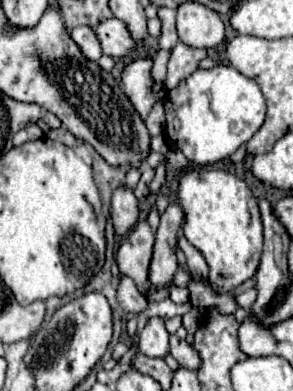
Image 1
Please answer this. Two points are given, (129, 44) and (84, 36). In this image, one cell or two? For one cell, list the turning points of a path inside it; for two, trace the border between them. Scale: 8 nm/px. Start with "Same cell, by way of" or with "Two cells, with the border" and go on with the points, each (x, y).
Two cells, with the border (94, 29), (94, 32), (96, 33), (98, 40), (100, 41), (100, 46), (103, 54)

